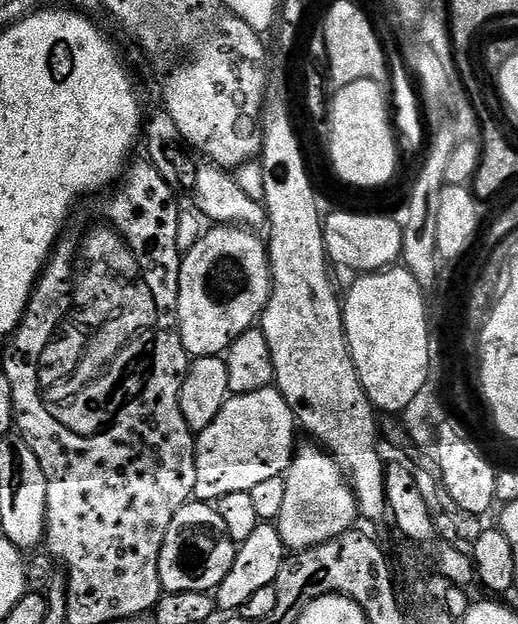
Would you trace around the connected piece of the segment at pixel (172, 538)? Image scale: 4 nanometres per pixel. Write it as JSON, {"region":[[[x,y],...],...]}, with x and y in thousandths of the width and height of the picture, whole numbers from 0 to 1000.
{"region":[[[365,803],[336,822],[328,848],[313,867],[305,899],[309,938],[319,949],[367,950],[369,947],[415,949],[425,933],[452,905],[458,872],[448,869],[421,829],[415,811],[402,803]]]}

